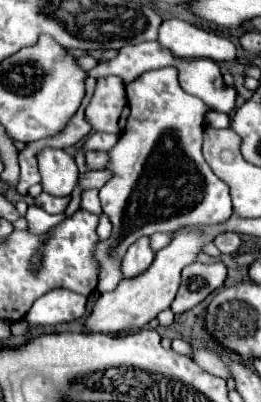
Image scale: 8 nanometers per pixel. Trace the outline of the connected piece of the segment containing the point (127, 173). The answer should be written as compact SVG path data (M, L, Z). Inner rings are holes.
M172 66L158 68L144 72L138 80L126 86L128 102L130 102L130 116L124 134L116 142L112 150L108 150L108 166L106 170L112 172L112 178L100 188L100 202L102 212L112 222L112 236L108 242L100 242L96 250L96 260L100 264L98 276L98 292L110 292L122 280L120 262L126 254L128 246L134 244L140 236L150 236L154 232L176 232L182 226L196 226L196 224L218 224L232 216L232 202L230 202L230 186L224 184L206 164L202 156L202 134L204 134L204 120L206 114L212 112L204 100L198 96L186 94L178 84L178 70Z

